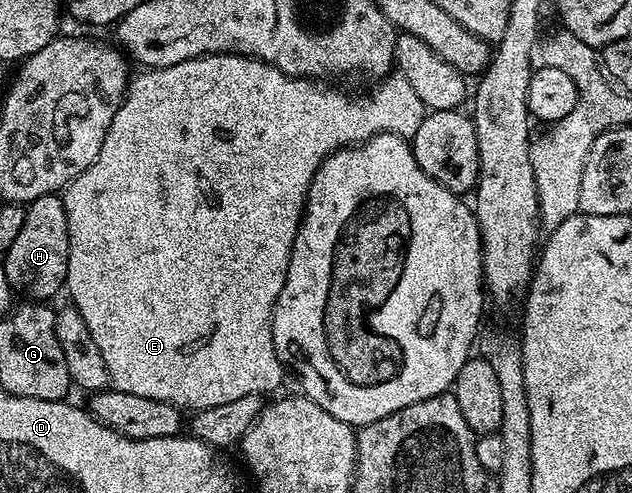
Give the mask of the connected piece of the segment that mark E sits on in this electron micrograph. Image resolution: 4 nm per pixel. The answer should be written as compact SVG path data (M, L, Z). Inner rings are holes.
M214 52L212 54L203 54L194 60L179 62L175 66L166 68L151 68L142 71L142 76L134 75L130 79L129 87L125 101L119 106L107 134L103 138L103 146L99 150L99 158L83 170L70 184L63 190L63 199L65 209L67 210L67 234L69 235L69 261L67 262L67 292L73 295L71 300L72 307L83 314L83 322L87 322L87 330L91 330L91 338L95 338L95 346L99 346L99 354L107 366L110 385L116 391L123 394L140 394L142 398L155 398L159 402L176 404L182 410L200 410L202 408L214 408L223 406L227 402L235 402L235 398L247 398L247 394L261 396L265 392L273 392L281 384L281 372L283 365L277 356L275 342L273 341L273 311L275 302L279 298L279 290L283 290L283 282L287 278L287 266L289 265L289 255L293 249L293 239L297 236L297 229L301 226L301 217L305 215L305 200L309 197L309 187L319 170L319 166L324 162L325 157L333 152L338 152L340 148L347 148L354 144L364 144L372 136L378 136L381 132L390 132L396 136L412 138L415 130L419 130L419 122L427 115L427 109L423 102L419 102L419 94L411 90L407 78L400 74L390 74L380 81L378 88L373 88L370 92L365 92L362 96L348 96L345 92L340 92L337 88L324 88L324 83L318 82L313 78L298 78L289 76L283 70L279 70L268 60L258 60L255 56L239 56L235 52Z

